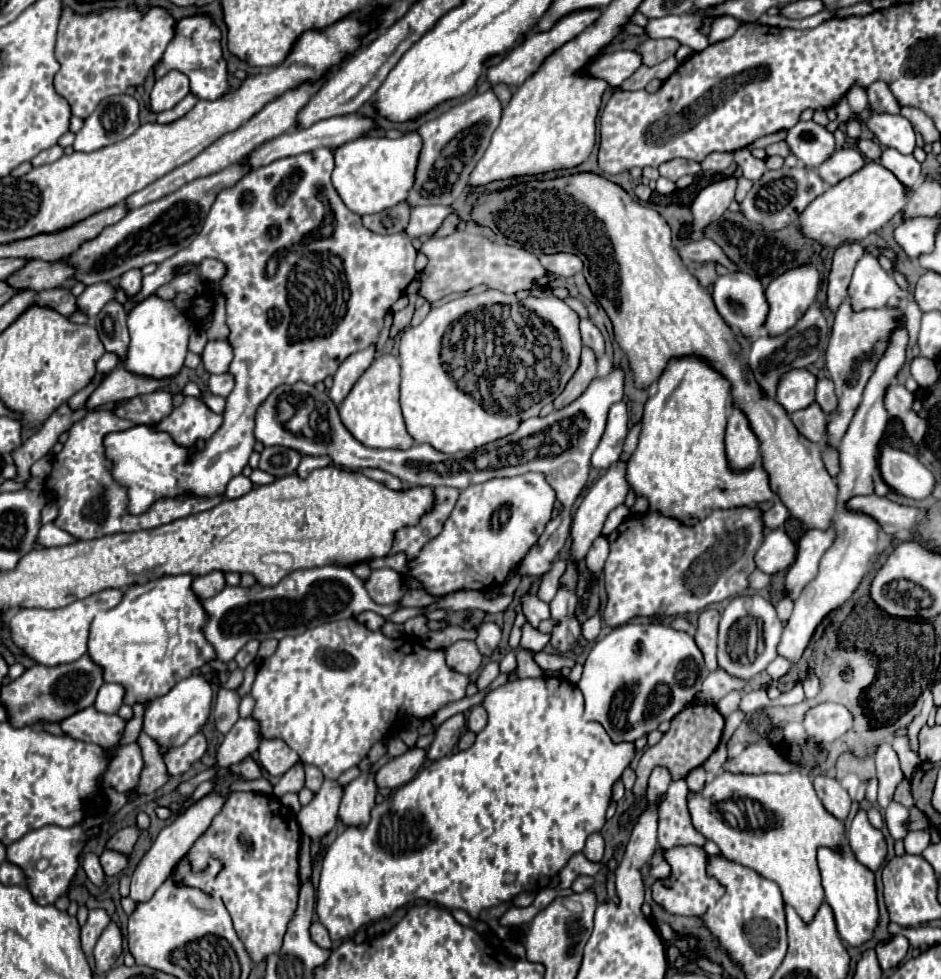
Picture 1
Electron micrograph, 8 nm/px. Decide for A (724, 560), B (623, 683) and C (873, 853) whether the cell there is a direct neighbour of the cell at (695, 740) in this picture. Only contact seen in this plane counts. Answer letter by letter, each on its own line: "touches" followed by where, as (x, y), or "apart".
A: apart
B: touches (681, 711)
C: apart

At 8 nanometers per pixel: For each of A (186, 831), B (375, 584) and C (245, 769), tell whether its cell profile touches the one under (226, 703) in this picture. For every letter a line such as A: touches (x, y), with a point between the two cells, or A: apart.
A: apart
B: apart
C: apart

